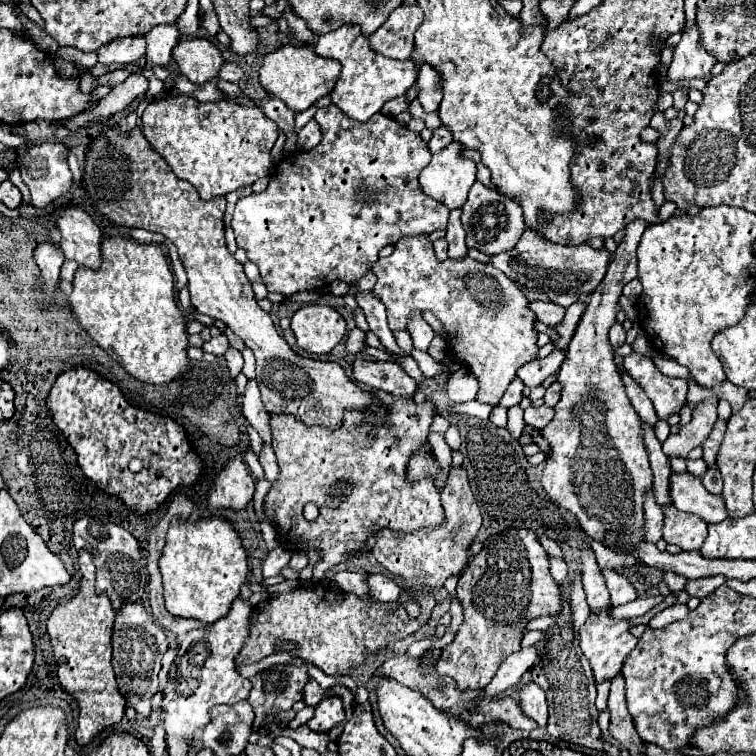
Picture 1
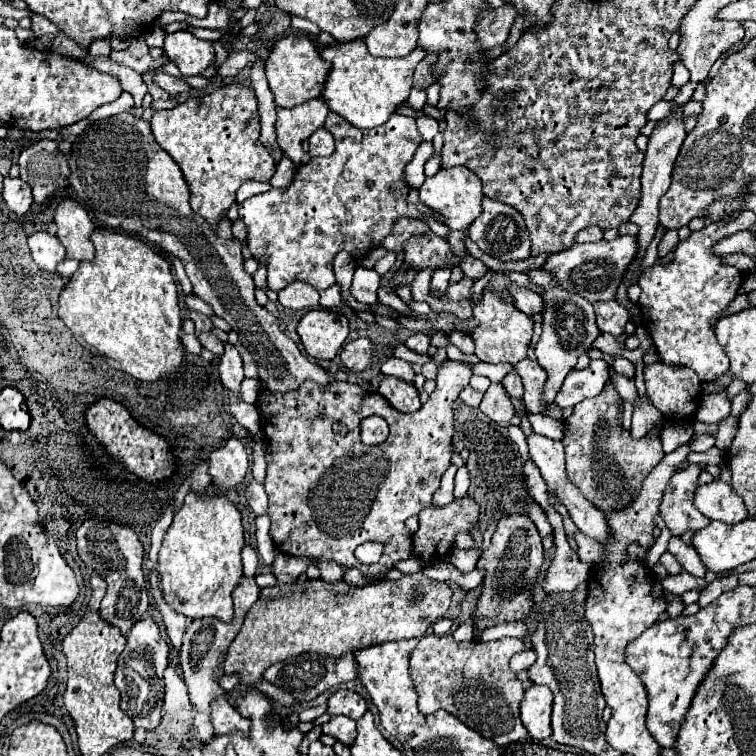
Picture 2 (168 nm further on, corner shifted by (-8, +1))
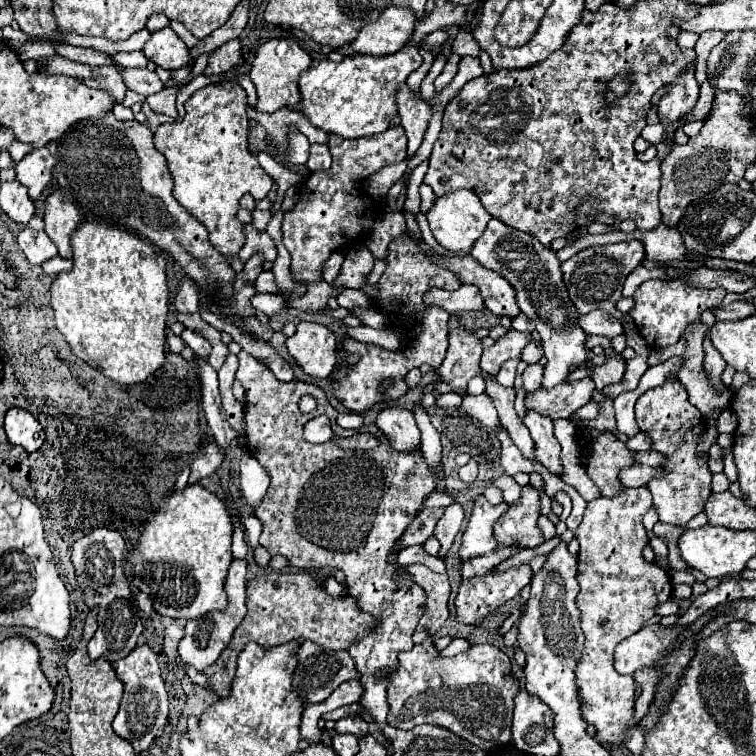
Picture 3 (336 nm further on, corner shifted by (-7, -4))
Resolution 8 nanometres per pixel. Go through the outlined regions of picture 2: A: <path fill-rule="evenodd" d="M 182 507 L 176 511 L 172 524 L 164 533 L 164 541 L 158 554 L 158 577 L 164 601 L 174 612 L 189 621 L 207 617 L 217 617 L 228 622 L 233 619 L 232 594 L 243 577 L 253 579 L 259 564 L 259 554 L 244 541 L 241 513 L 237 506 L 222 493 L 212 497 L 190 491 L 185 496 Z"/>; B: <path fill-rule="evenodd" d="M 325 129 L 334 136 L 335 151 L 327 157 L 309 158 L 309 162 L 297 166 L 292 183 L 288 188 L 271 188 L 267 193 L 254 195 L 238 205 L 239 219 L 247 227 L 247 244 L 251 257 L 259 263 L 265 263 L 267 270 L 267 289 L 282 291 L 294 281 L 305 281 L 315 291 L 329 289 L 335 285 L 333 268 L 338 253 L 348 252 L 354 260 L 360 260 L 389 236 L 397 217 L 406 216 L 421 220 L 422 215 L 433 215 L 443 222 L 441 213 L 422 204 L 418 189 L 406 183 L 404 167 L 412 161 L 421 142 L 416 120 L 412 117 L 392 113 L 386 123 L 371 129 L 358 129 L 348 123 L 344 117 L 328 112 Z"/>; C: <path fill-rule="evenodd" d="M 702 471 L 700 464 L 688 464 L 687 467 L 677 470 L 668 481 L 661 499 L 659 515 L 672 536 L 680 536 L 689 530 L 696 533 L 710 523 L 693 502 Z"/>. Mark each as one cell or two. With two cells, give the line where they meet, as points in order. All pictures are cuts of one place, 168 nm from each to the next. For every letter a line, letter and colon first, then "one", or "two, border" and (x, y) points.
A: two, border (245, 543), (240, 551), (243, 576)
B: one
C: one

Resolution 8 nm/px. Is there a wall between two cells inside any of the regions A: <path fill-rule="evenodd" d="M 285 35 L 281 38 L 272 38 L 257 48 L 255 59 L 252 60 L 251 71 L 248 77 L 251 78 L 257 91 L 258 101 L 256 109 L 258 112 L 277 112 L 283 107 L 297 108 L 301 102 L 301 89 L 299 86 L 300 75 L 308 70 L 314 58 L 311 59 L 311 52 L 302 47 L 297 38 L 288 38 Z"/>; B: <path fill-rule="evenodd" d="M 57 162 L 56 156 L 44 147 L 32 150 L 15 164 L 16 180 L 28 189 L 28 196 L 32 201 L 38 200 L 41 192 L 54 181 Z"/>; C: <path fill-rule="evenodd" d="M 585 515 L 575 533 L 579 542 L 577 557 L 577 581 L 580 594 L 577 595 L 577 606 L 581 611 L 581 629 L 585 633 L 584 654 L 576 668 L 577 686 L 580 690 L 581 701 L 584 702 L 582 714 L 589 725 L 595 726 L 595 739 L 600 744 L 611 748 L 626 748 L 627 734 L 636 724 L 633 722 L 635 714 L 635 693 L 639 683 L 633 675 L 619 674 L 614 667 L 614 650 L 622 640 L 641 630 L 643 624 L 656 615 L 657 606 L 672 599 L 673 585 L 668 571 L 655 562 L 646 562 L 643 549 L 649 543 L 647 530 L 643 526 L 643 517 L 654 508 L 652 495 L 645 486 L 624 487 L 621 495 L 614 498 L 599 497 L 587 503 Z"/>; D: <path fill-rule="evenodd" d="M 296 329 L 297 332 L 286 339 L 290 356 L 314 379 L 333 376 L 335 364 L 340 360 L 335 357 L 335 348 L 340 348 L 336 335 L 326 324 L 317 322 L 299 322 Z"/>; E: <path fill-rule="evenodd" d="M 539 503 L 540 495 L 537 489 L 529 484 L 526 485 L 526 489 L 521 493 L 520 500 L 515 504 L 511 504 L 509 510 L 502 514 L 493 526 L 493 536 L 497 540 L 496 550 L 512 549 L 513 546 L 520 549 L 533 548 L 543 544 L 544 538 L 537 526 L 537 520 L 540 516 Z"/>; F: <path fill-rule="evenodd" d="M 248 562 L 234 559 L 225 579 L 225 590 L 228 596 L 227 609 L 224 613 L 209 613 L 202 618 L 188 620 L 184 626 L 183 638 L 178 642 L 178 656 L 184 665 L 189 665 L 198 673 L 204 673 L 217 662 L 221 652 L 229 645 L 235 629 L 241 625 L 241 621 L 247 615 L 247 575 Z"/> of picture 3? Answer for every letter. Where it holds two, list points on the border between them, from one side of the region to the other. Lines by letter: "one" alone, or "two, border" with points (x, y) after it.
A: one
B: one
C: one
D: one
E: one
F: one

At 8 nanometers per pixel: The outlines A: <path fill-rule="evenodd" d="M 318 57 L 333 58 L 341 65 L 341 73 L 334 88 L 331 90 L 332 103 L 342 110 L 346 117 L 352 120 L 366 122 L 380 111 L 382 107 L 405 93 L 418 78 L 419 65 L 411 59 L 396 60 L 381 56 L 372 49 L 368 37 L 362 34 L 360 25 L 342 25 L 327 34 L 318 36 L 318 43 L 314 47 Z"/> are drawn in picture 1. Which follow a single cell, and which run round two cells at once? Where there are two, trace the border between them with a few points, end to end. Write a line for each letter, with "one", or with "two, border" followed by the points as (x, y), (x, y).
A: one

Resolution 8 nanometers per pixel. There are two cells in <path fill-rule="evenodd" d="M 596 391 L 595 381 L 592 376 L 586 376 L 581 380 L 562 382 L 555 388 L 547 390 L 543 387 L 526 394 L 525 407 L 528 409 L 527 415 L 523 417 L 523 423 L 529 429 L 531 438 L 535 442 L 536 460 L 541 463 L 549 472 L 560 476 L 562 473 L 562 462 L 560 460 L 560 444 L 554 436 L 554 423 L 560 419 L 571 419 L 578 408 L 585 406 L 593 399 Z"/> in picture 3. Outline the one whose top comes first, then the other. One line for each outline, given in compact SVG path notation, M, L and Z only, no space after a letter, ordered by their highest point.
M586 376L581 380L562 382L550 390L541 387L526 394L525 407L539 411L554 422L560 419L572 420L571 414L590 402L595 391L593 377Z
M528 409L523 423L529 429L535 442L536 460L549 472L560 476L562 462L560 460L560 444L554 436L554 421L537 410Z

